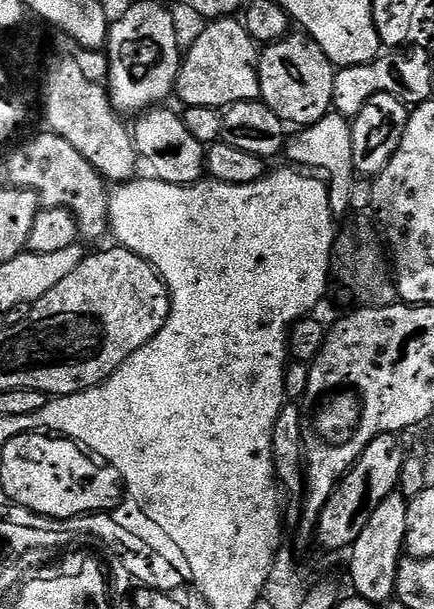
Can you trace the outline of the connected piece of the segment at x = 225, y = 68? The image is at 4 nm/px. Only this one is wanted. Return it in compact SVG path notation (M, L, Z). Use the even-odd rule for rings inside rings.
M213 19L193 41L184 54L177 75L176 96L181 96L182 106L211 107L224 110L235 103L255 101L261 96L259 87L259 45L237 19Z

